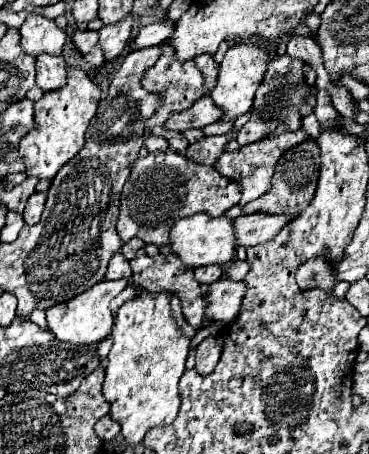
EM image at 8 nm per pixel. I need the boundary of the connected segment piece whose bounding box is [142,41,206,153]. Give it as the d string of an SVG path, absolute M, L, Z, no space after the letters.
M168 41L162 43L162 53L158 57L158 61L144 73L142 77L142 87L148 91L148 93L158 93L162 95L162 105L156 109L156 113L146 122L146 132L156 135L158 137L164 137L170 145L170 149L174 149L176 153L186 153L186 147L190 145L188 139L180 133L180 131L168 131L164 128L167 119L172 113L180 113L184 109L190 109L200 97L206 95L206 89L204 89L204 77L202 77L202 71L196 67L194 59L188 59L188 61L180 61L176 57L176 49L172 49L172 45L168 45Z

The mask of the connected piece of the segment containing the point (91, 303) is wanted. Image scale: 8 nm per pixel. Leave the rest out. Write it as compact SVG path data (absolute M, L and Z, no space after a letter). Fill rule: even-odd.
M126 279L100 281L92 289L80 293L78 297L46 309L46 321L52 329L52 333L56 333L56 337L60 341L68 341L68 343L98 343L98 341L102 341L104 337L110 335L112 325L114 325L114 315L108 305L126 285L128 285Z

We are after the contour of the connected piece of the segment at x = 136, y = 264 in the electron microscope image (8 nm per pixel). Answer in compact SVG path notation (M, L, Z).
M138 251L136 259L130 261L130 267L132 267L132 283L146 289L148 293L160 293L160 291L174 291L178 293L180 297L180 303L182 303L182 313L186 317L186 321L194 327L194 329L200 329L202 327L202 321L204 321L204 315L206 315L206 307L208 307L208 301L200 299L202 291L200 291L200 283L194 279L194 267L190 265L184 265L176 255L170 253L170 261L156 261L152 257L148 257L144 251Z

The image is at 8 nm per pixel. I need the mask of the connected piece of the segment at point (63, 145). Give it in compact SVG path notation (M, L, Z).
M70 67L68 85L44 93L44 97L36 101L34 105L36 127L20 141L20 155L26 163L28 175L38 179L52 179L60 171L60 167L82 149L84 133L98 109L100 99L102 99L100 87L82 69Z

